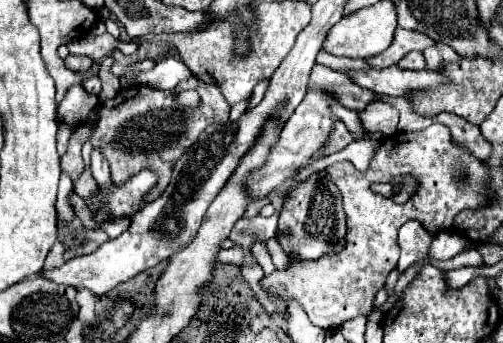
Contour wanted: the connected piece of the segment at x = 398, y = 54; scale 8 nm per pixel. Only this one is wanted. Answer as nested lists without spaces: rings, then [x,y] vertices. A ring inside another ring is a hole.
[[[398,28],[396,34],[394,34],[394,42],[392,46],[378,54],[378,56],[372,56],[368,62],[370,66],[374,68],[386,68],[386,66],[394,66],[402,56],[406,56],[408,52],[412,50],[426,50],[430,46],[434,46],[436,42],[430,40],[430,36],[424,36],[422,32],[414,32],[414,30],[406,30],[406,28]]]

